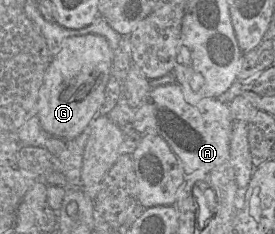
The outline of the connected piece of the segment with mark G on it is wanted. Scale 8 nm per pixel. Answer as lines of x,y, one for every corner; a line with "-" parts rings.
101,35
72,36
63,41
62,48
52,58
39,89
37,115
46,132
71,141
86,130
104,101
112,59
113,51

